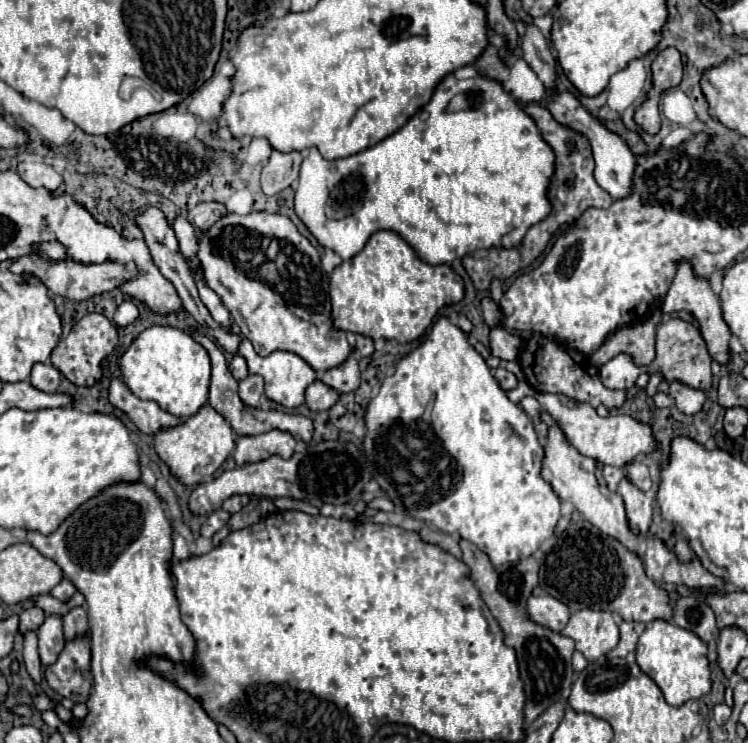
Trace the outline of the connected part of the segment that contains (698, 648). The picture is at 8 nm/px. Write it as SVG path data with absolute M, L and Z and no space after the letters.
M653 620L645 628L645 632L641 634L641 638L637 642L637 664L639 664L641 672L647 674L661 688L665 702L671 706L681 706L693 698L703 698L711 690L711 670L709 670L709 662L707 662L707 646L695 634L689 634L689 630L681 630L679 626L675 626L671 622Z

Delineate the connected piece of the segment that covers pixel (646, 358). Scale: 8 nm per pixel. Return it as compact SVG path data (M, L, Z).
M655 310L649 312L649 316L643 322L619 328L603 342L603 346L595 354L591 354L591 360L597 366L601 366L609 362L613 356L627 352L639 366L647 366L655 358L655 330L659 326L659 320L661 312Z

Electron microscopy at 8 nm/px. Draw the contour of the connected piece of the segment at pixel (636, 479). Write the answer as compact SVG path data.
M629 462L629 464L625 464L625 472L627 472L629 482L633 486L637 486L639 490L647 492L653 486L651 476L649 476L649 468L645 464L641 464L641 462Z

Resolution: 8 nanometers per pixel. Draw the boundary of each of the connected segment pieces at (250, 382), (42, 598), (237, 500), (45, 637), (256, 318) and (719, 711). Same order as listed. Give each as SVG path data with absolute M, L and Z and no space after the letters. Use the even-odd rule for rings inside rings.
M247 376L239 380L239 396L247 406L259 408L263 396L263 378L261 376Z
M78 591L72 598L65 602L53 598L50 594L34 596L29 600L41 608L45 614L54 614L61 618L66 615L71 608L83 606L85 603L84 596Z
M229 496L223 504L221 504L221 508L223 510L227 510L229 514L235 514L235 512L239 512L241 508L243 508L243 496Z
M47 616L45 622L41 624L37 636L39 636L39 656L41 656L41 664L43 664L43 666L55 664L59 652L61 652L63 646L65 646L61 618L57 618L57 616Z
M267 212L249 216L229 214L201 234L199 258L209 288L221 296L235 326L251 340L259 356L269 356L275 350L295 352L321 376L323 372L341 366L347 360L351 346L345 332L335 330L331 324L329 284L327 274L321 270L319 252L311 248L307 238L295 236L301 234L287 216ZM237 226L245 232L253 232L253 236L245 238L253 242L225 242L221 232ZM273 242L277 244L277 250L275 254L269 254L267 248Z
M717 704L717 706L713 708L713 720L715 720L717 724L725 724L729 718L731 718L731 708L729 708L727 704Z

